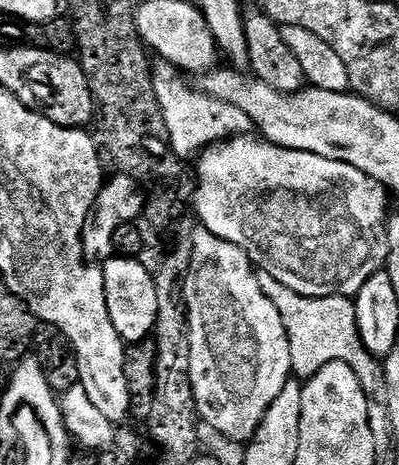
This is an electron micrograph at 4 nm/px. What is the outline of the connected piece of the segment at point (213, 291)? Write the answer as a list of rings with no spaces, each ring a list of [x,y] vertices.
[[[197,229],[191,238],[191,261],[185,278],[185,300],[189,310],[191,337],[191,385],[197,402],[200,422],[214,427],[221,435],[244,444],[259,429],[271,401],[283,393],[283,385],[293,375],[291,345],[279,309],[271,305],[271,297],[263,293],[257,280],[258,272],[239,245],[215,237],[215,233]]]

